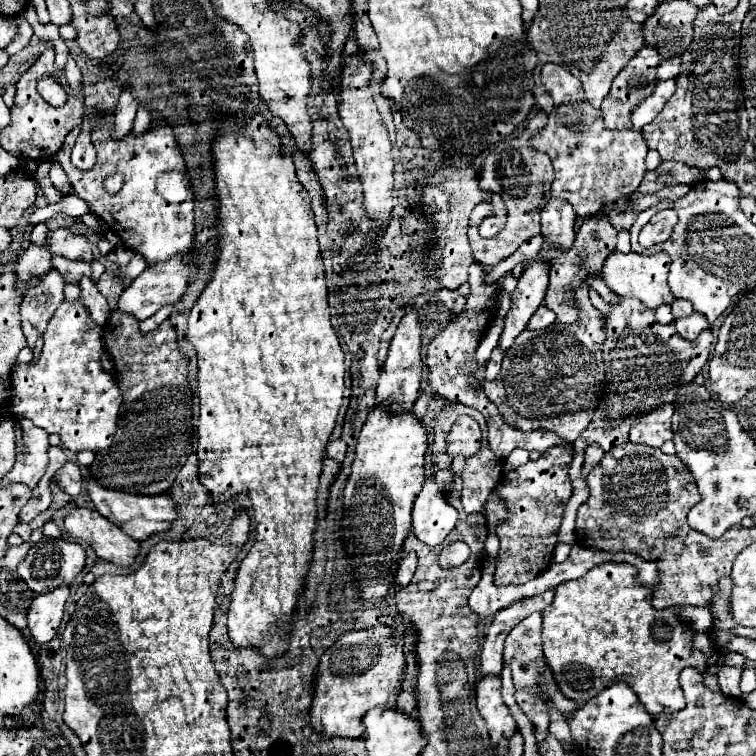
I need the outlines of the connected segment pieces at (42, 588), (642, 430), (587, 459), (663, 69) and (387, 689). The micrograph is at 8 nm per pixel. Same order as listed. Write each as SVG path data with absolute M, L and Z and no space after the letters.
M44 536L40 542L32 544L28 556L18 566L18 574L32 588L34 594L44 594L44 592L52 592L60 584L70 584L82 572L84 566L86 566L86 552L80 544L68 542L64 538Z
M662 404L656 410L644 414L630 428L630 442L660 448L664 442L672 440L672 414L674 414L674 404Z
M590 444L588 448L586 448L586 456L584 456L584 466L582 466L582 474L584 476L588 476L588 472L596 466L596 462L600 462L600 458L604 456L604 450L600 448L600 446L596 446L596 444Z
M680 56L676 58L670 58L670 60L664 60L658 68L656 68L656 74L660 80L668 80L668 78L678 78L682 74L682 68L680 68Z
M384 624L342 634L320 658L312 700L312 728L324 736L360 738L362 718L374 706L394 706L406 670L404 632Z

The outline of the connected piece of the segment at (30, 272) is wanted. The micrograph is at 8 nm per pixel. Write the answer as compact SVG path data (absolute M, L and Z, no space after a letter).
M48 240L44 246L30 244L30 248L16 262L16 270L14 270L16 278L18 278L16 282L18 282L18 286L26 288L32 278L46 274L50 268L52 268L52 254L50 254Z

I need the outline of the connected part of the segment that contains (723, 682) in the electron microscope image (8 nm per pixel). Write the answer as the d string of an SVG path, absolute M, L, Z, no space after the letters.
M722 666L720 672L718 672L718 686L720 686L720 692L726 694L726 696L736 696L740 698L740 676L742 676L742 668L728 668L728 666Z

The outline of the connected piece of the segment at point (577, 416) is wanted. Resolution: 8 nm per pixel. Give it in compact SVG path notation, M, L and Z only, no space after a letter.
M580 286L576 292L576 302L580 306L580 318L572 324L554 322L544 330L536 330L532 334L520 334L516 342L506 350L502 370L496 380L482 382L484 394L498 406L500 414L504 416L506 424L518 430L554 430L560 438L574 442L582 430L592 420L592 414L600 402L600 394L604 394L604 358L602 358L602 344L604 344L604 316L590 304L588 286Z

